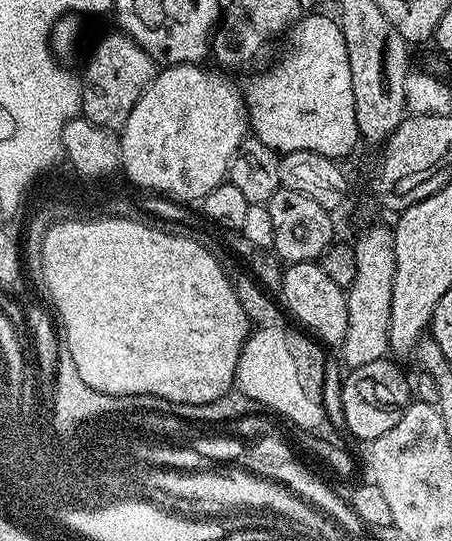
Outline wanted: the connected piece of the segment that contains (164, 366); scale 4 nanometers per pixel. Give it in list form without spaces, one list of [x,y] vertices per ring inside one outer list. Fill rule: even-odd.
[[[102,215],[96,216],[96,218],[96,221],[77,221],[77,219],[56,221],[48,234],[45,235],[43,245],[41,281],[47,284],[47,293],[51,296],[51,301],[55,304],[55,309],[59,312],[60,319],[63,320],[63,331],[61,329],[61,333],[63,337],[64,335],[67,336],[65,351],[69,355],[73,355],[73,360],[77,365],[78,374],[81,375],[81,378],[89,387],[95,388],[97,392],[108,393],[110,396],[124,396],[127,393],[163,393],[163,397],[175,397],[175,405],[178,406],[211,402],[215,399],[219,399],[224,393],[231,391],[235,385],[237,363],[239,362],[239,356],[243,350],[243,345],[248,339],[249,328],[245,311],[242,310],[241,303],[238,301],[238,296],[235,294],[232,278],[229,276],[228,270],[220,265],[218,256],[216,256],[215,253],[211,254],[205,246],[198,245],[198,243],[194,241],[196,238],[191,235],[180,235],[178,232],[168,231],[163,227],[156,227],[151,223],[144,223],[145,225],[142,225],[137,219],[132,218],[108,217]]]

